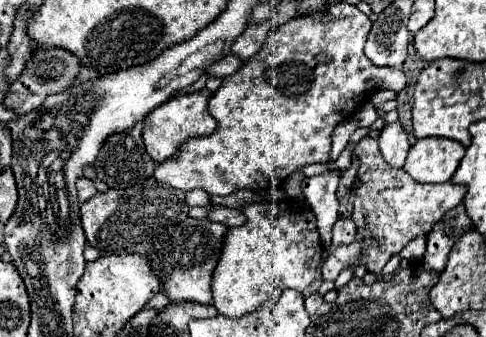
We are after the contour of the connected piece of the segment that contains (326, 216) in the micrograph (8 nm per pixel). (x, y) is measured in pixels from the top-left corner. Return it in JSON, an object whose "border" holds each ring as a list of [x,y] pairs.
{"border":[[[328,171],[320,177],[308,177],[302,181],[304,199],[316,215],[318,233],[324,245],[330,243],[330,229],[338,219],[338,207],[340,207],[340,201],[336,197],[338,179],[340,179],[338,171]]]}

